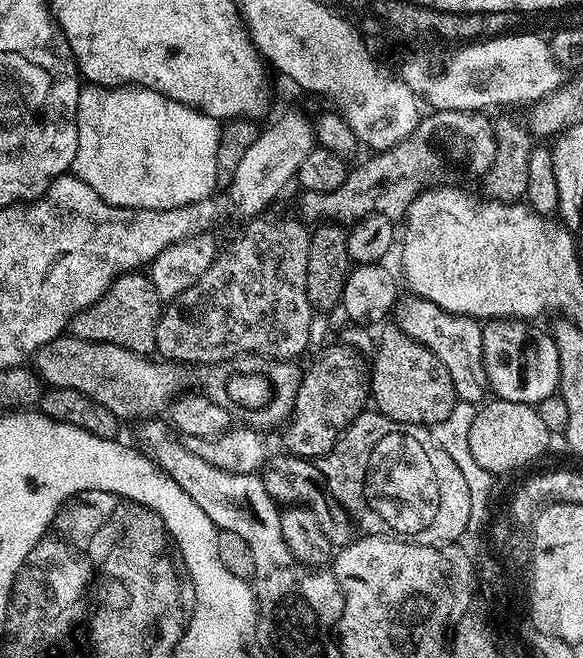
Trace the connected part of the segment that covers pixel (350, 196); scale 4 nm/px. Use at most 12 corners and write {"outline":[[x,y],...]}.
{"outline":[[429,111],[405,140],[355,165],[305,221],[403,221],[439,181],[444,156],[489,166],[483,111]]}

